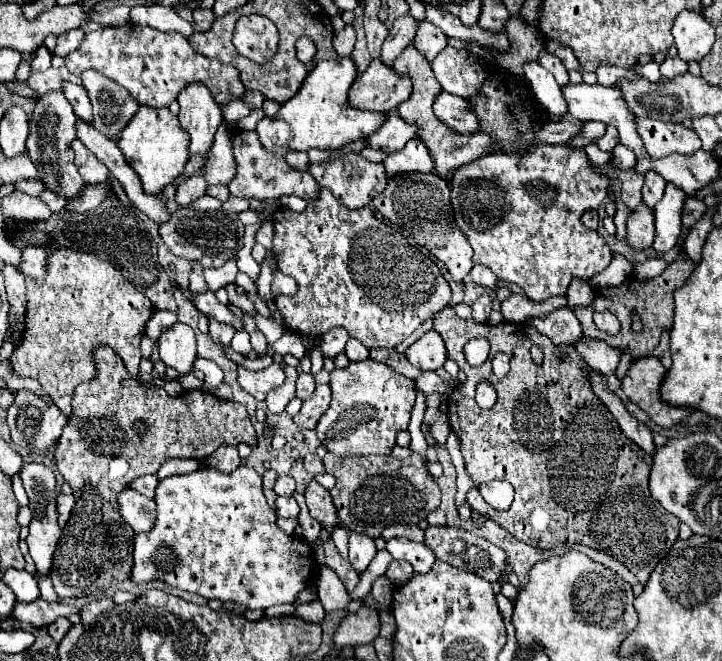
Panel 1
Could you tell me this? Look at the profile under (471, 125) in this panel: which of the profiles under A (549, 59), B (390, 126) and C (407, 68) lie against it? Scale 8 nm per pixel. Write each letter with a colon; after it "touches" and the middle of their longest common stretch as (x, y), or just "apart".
A: apart
B: apart
C: touches (444, 123)

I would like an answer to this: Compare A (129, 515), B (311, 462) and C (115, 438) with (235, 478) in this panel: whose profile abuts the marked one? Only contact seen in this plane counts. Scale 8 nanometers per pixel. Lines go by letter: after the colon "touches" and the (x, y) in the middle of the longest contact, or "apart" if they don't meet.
A: touches (153, 520)
B: apart
C: touches (133, 555)

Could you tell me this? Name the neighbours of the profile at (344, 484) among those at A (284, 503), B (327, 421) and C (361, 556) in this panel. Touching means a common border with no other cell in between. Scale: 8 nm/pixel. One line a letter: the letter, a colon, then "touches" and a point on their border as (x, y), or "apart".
A: apart
B: touches (358, 454)
C: touches (362, 533)

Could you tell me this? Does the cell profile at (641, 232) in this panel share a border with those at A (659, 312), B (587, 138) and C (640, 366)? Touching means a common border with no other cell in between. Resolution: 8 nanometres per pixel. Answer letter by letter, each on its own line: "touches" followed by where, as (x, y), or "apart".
A: apart
B: apart
C: apart

